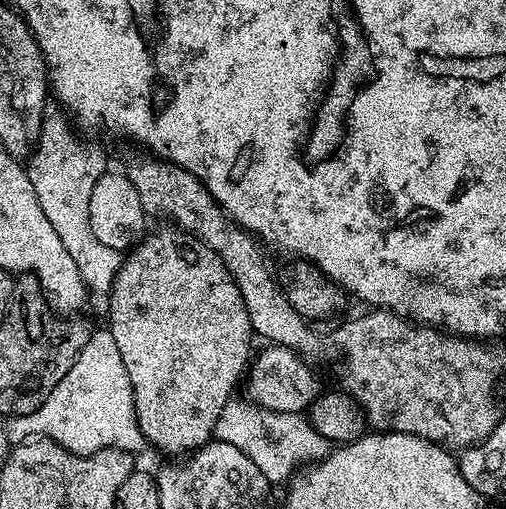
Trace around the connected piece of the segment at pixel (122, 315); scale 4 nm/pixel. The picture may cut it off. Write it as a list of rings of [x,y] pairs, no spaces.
[[[166,226],[163,232],[154,232],[150,237],[148,236],[129,249],[128,255],[123,259],[119,272],[114,278],[114,284],[108,293],[108,299],[110,299],[108,330],[112,334],[113,340],[116,341],[116,350],[120,350],[120,358],[124,358],[124,370],[128,370],[128,378],[132,382],[132,390],[134,391],[136,418],[147,445],[151,449],[154,447],[156,451],[163,452],[166,458],[182,458],[191,452],[197,452],[199,448],[210,443],[214,435],[216,418],[220,418],[224,406],[235,395],[234,387],[237,384],[239,387],[240,381],[251,363],[250,319],[248,318],[248,310],[244,310],[244,298],[240,298],[240,290],[236,286],[232,274],[228,274],[222,259],[208,245],[197,240],[195,236],[189,236],[187,232],[173,226]]]

